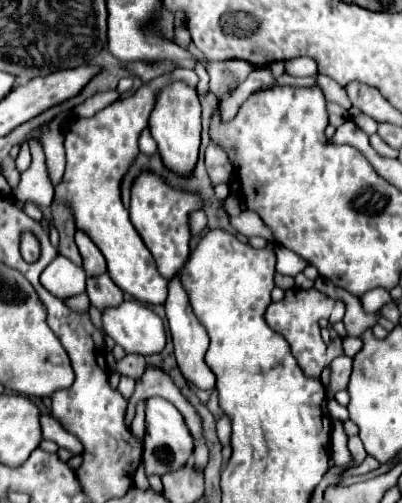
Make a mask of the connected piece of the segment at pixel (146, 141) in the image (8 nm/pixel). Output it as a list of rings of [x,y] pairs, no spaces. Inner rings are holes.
[[[145,128],[145,130],[141,132],[141,136],[139,136],[139,150],[141,150],[143,154],[155,154],[155,152],[157,152],[157,144],[155,144],[149,128]]]

